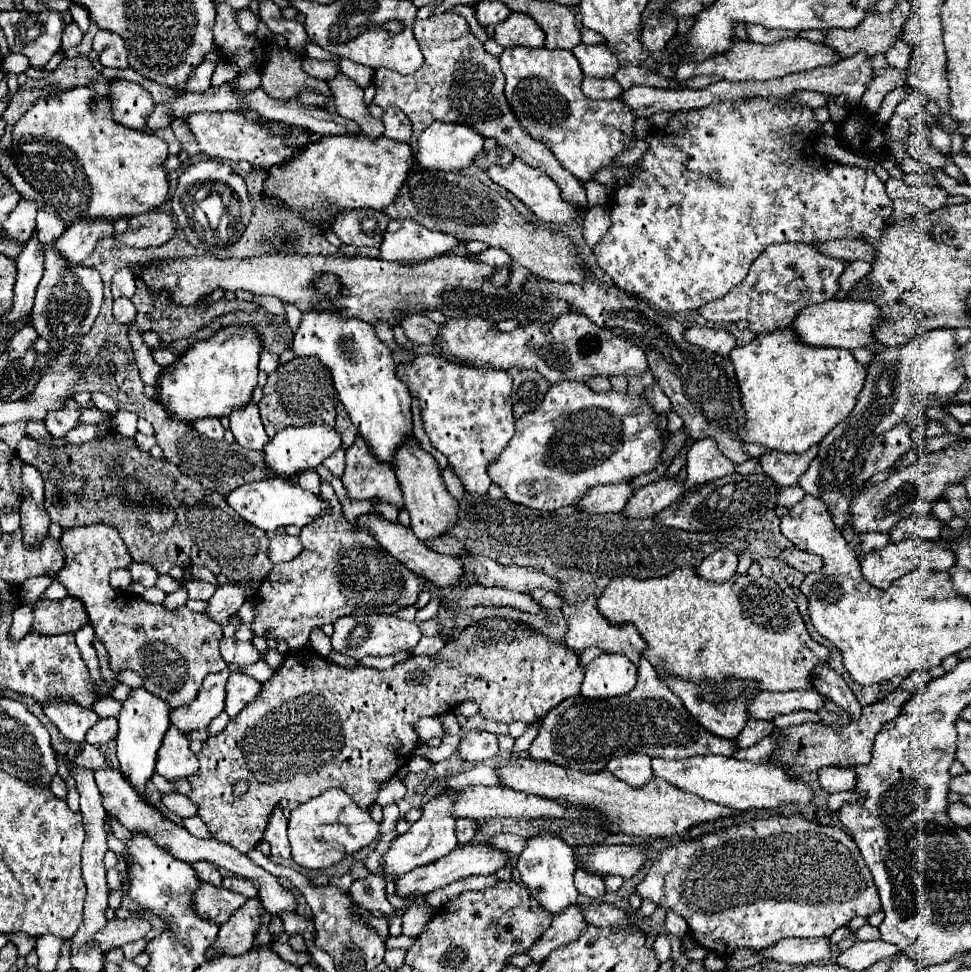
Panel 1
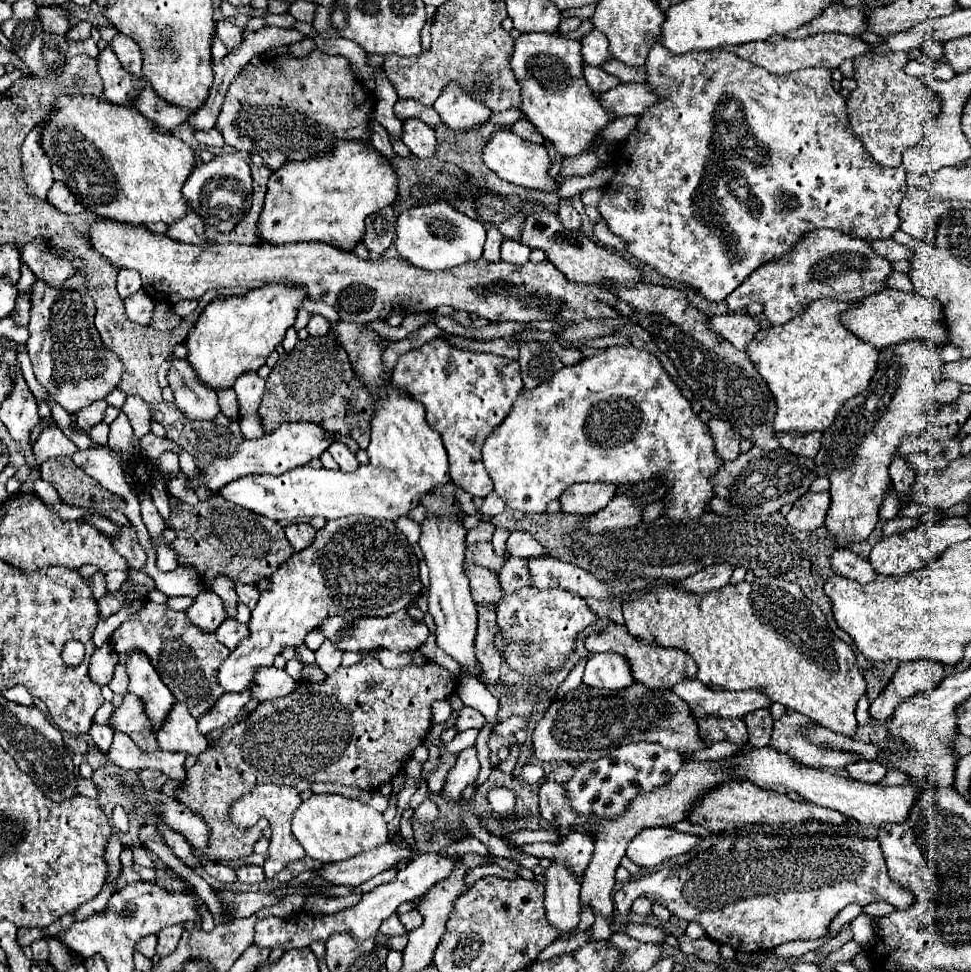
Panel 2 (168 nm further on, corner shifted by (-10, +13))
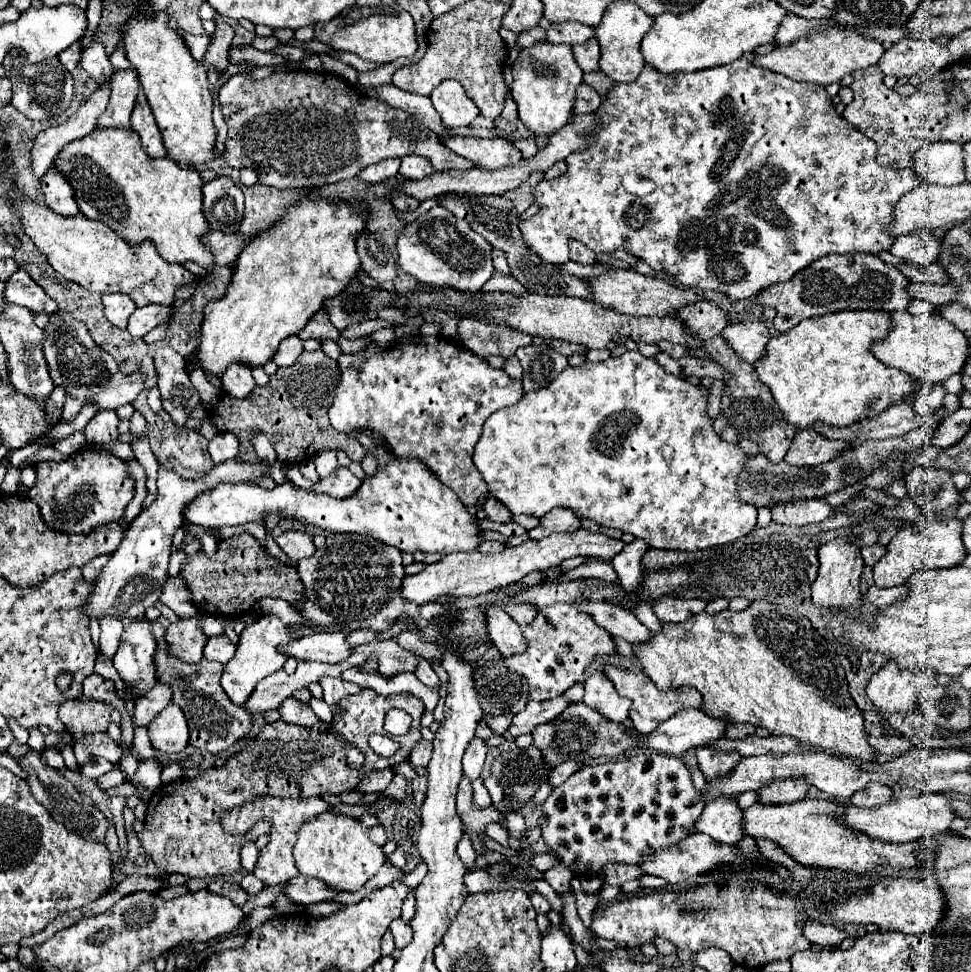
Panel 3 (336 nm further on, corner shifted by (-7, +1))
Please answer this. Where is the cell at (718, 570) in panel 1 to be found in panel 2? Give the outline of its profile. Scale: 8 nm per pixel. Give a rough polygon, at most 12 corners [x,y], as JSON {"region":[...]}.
{"region":[[730,565],[708,567],[676,587],[686,593],[722,589],[734,569]]}

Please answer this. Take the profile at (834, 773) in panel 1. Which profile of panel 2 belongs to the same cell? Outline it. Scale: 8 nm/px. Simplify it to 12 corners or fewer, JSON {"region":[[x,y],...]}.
{"region":[[856,761],[848,775],[864,783],[880,783],[886,767],[878,761]]}

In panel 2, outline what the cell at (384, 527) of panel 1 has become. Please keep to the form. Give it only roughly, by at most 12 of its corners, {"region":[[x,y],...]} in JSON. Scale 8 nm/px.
{"region":[[466,567],[476,605],[504,597],[498,577],[484,567]]}

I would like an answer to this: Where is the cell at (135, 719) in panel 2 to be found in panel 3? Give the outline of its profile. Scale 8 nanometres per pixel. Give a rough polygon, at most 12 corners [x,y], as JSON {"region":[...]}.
{"region":[[157,683],[135,699],[133,723],[147,727],[171,703],[171,689]]}

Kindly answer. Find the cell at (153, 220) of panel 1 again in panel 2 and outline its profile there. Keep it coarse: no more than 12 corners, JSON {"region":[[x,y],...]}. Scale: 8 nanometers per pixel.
{"region":[[192,209],[180,223],[170,225],[168,237],[210,243],[204,221]]}

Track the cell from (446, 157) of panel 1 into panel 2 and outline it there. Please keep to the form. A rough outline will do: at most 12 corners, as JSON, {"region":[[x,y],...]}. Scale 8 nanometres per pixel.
{"region":[[448,83],[434,109],[450,129],[470,129],[490,111],[460,83]]}

